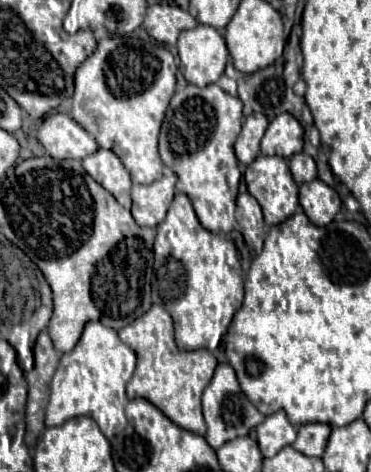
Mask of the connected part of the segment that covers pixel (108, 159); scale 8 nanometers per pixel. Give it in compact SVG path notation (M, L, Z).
M99 148L91 156L83 158L81 164L95 182L119 200L119 204L131 208L131 176L115 152Z

